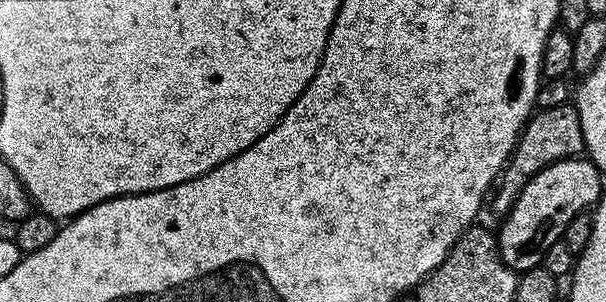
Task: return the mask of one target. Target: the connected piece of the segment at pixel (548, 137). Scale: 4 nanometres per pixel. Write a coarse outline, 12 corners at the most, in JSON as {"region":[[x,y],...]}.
{"region":[[572,103],[538,107],[491,196],[506,217],[540,171],[580,157]]}

